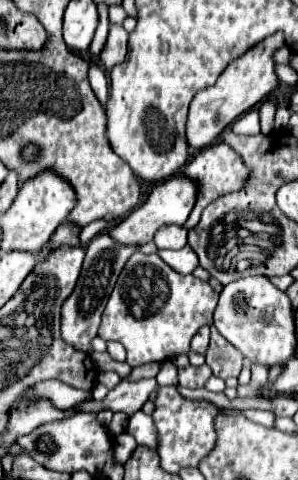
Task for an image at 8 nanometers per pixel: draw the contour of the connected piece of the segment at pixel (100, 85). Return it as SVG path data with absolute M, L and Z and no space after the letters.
M91 66L89 82L91 82L91 88L93 88L97 100L101 104L105 104L107 102L107 96L109 96L109 86L107 86L107 76L105 76L105 72L99 66Z

